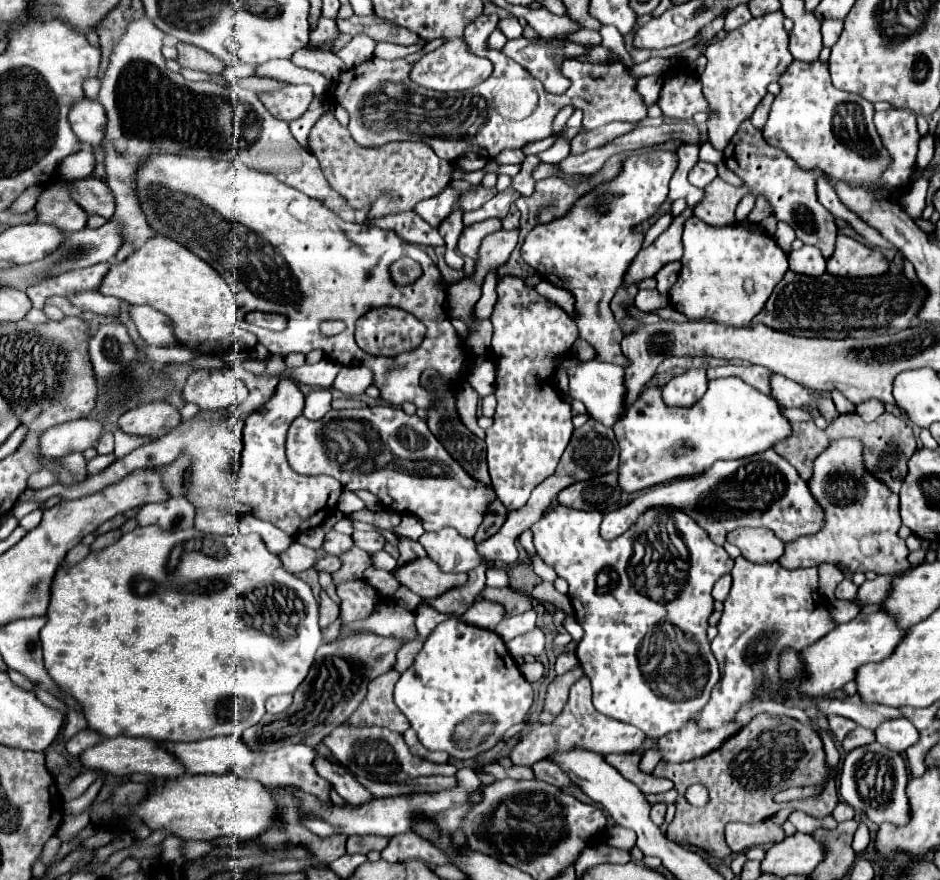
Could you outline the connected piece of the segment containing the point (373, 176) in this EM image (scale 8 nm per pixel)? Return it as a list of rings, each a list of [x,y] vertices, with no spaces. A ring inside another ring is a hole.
[[[323,113],[313,125],[309,145],[329,185],[343,195],[353,209],[371,205],[367,219],[411,211],[417,201],[435,197],[451,181],[451,163],[439,159],[423,141],[399,141],[367,149],[353,141],[347,127],[343,127],[333,113]]]

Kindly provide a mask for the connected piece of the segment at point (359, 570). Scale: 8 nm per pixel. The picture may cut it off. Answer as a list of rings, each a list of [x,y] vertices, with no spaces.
[[[357,547],[343,553],[341,561],[343,561],[343,567],[337,573],[333,573],[335,583],[337,581],[347,581],[347,579],[361,579],[363,571],[367,567],[371,567],[369,553],[361,553],[361,549],[357,549]]]

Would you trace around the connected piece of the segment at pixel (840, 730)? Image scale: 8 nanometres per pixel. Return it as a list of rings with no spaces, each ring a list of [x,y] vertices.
[[[831,715],[831,717],[827,717],[827,721],[829,721],[829,729],[837,741],[843,741],[845,735],[855,727],[855,721],[839,717],[839,715]]]

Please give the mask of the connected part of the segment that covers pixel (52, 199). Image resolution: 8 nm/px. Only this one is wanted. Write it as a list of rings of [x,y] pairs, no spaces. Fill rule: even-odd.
[[[53,183],[43,189],[35,203],[37,223],[49,223],[65,233],[85,227],[87,213],[69,197],[69,185]]]

